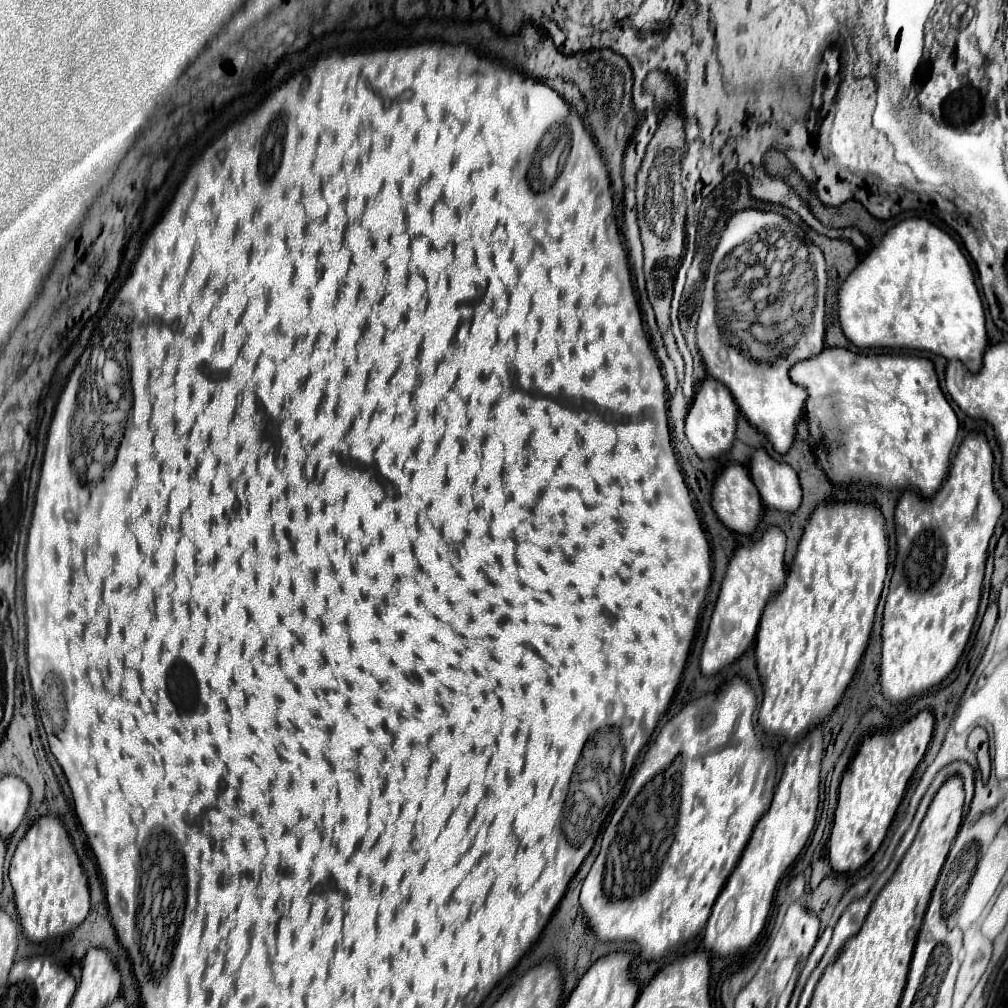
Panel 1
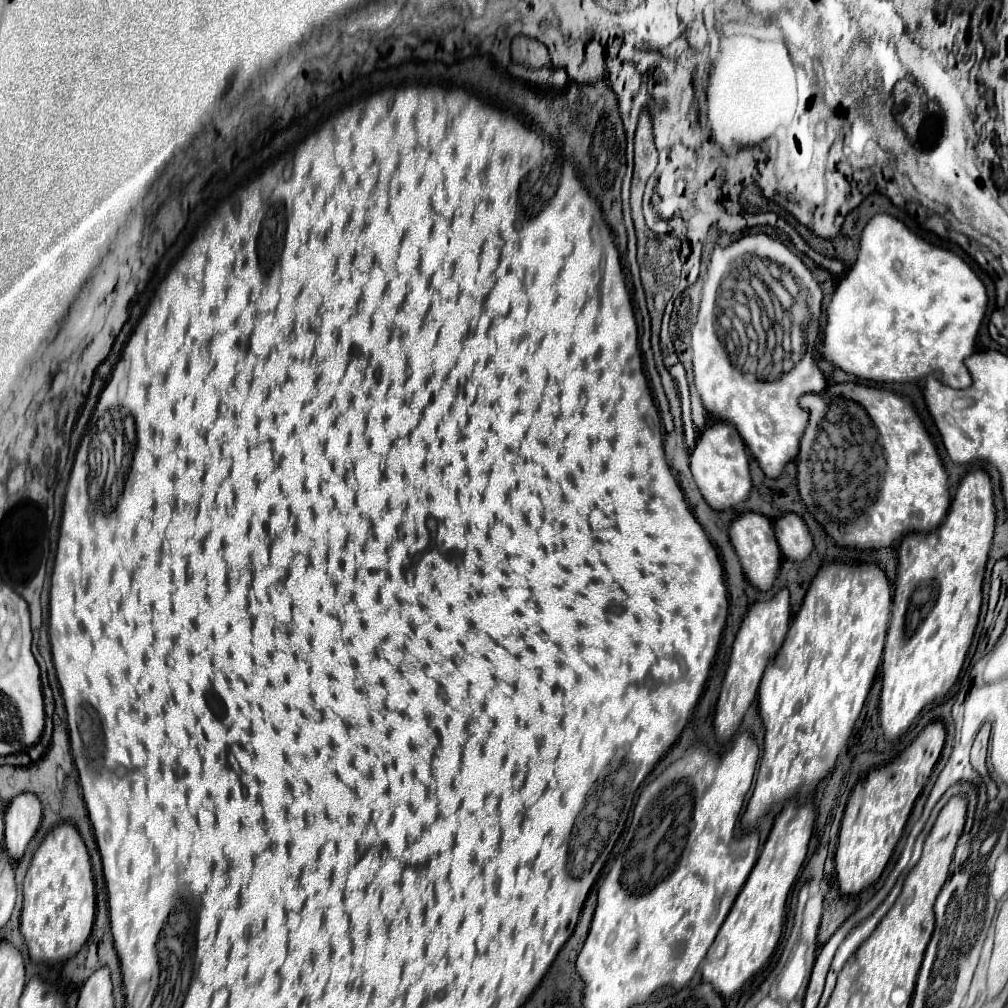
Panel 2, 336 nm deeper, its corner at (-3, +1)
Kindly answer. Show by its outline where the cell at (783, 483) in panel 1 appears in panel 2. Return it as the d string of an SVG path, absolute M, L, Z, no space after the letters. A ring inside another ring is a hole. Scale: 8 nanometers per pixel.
M784 513L774 521L774 531L776 539L780 543L780 549L786 557L802 561L810 555L812 551L812 535L808 531L808 525L798 513Z

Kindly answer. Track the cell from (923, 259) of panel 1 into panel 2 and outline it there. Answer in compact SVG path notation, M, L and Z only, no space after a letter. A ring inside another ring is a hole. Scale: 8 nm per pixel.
M878 213L862 231L858 259L836 287L828 305L822 353L836 367L860 379L880 383L906 383L938 373L954 389L970 387L972 379L964 359L974 353L976 335L984 319L988 295L978 275L956 253L932 245L900 219Z

